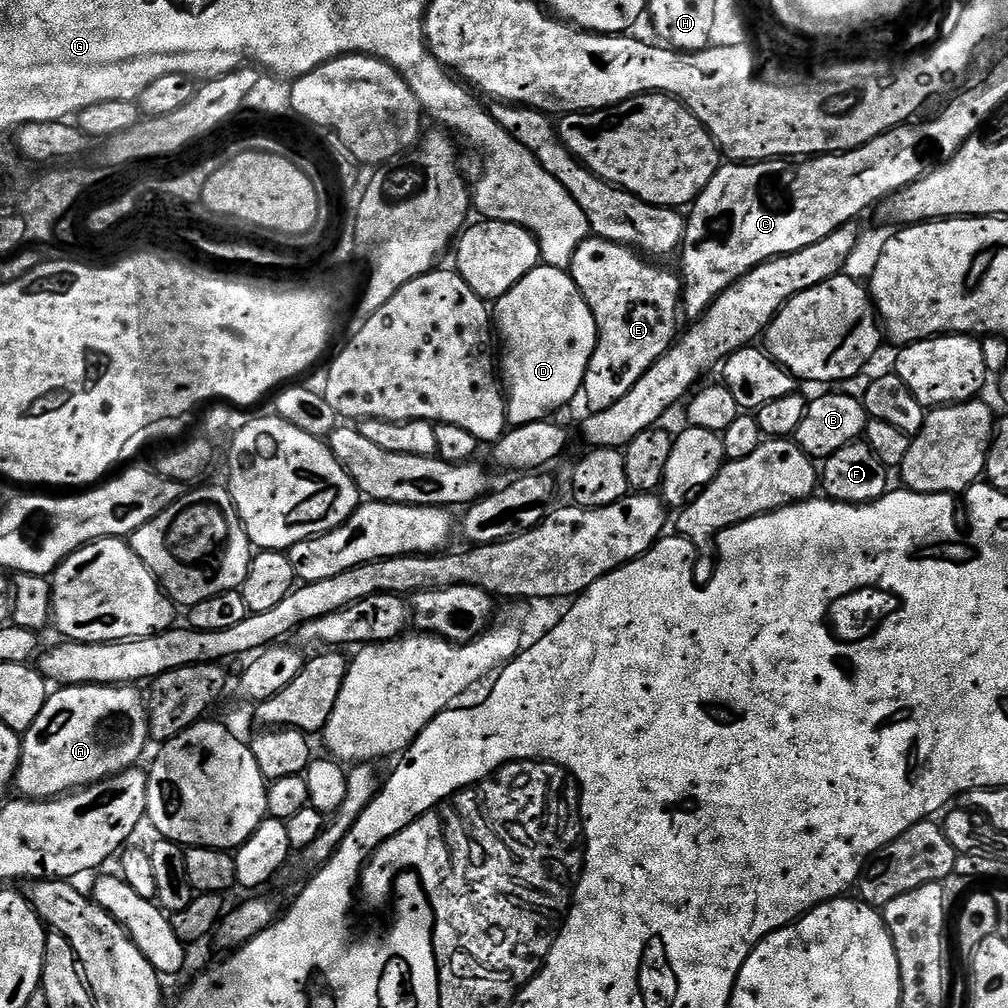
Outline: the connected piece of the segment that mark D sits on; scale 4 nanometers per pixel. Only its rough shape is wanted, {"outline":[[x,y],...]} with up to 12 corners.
{"outline":[[541,266],[494,304],[509,425],[581,395],[586,298]]}

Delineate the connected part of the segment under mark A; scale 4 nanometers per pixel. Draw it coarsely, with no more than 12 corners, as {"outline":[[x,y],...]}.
{"outline":[[73,684],[23,733],[16,788],[54,800],[137,767],[145,693]]}

